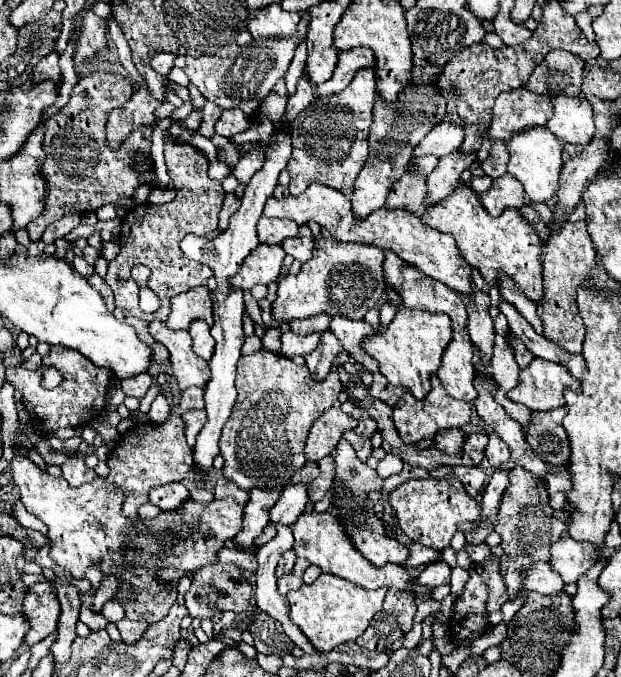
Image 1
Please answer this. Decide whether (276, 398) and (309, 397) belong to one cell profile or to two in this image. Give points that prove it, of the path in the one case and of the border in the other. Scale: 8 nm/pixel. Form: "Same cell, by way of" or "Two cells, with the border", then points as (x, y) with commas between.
Same cell, by way of (291, 393)

